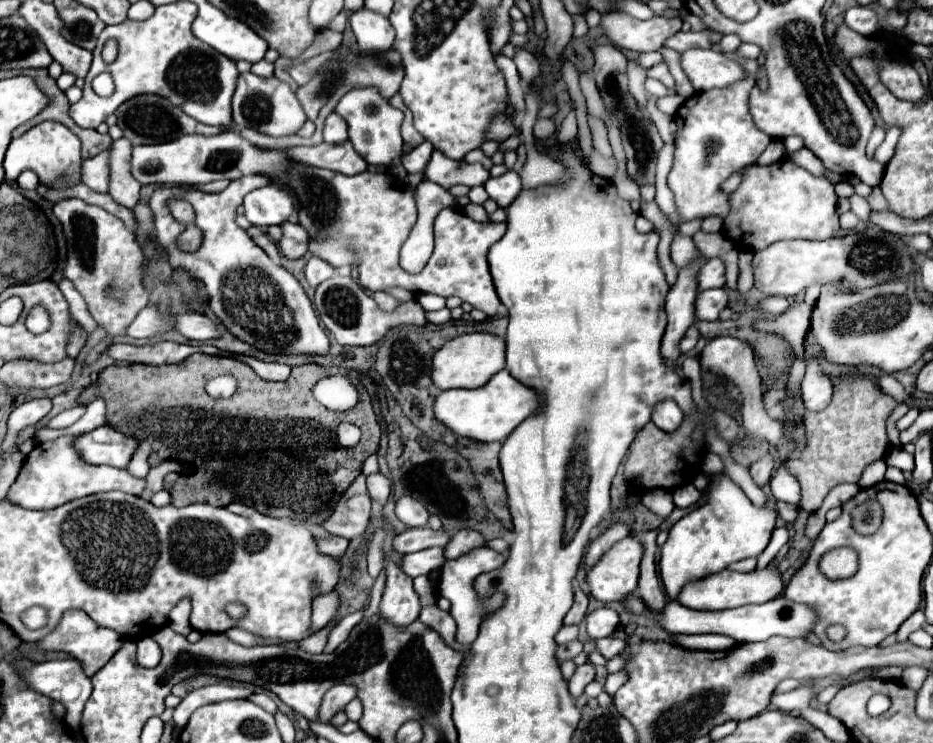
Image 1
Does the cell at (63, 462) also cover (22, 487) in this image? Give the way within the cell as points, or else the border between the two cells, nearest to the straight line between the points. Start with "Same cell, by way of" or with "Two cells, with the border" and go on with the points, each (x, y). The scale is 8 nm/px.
Same cell, by way of (49, 478)

